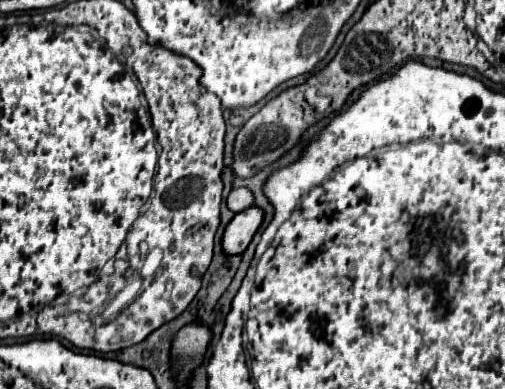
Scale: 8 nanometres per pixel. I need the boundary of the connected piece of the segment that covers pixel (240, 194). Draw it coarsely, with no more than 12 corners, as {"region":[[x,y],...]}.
{"region":[[236,187],[228,195],[228,207],[234,213],[254,203],[248,187]]}

